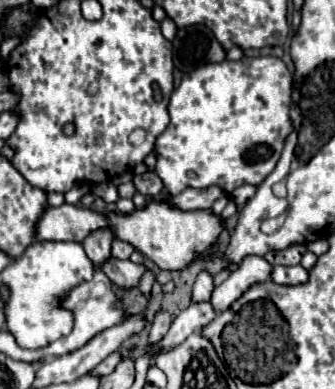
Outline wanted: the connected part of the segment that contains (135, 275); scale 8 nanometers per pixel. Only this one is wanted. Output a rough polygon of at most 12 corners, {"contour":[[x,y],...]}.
{"contour":[[109,259],[103,273],[121,289],[139,287],[145,265]]}

